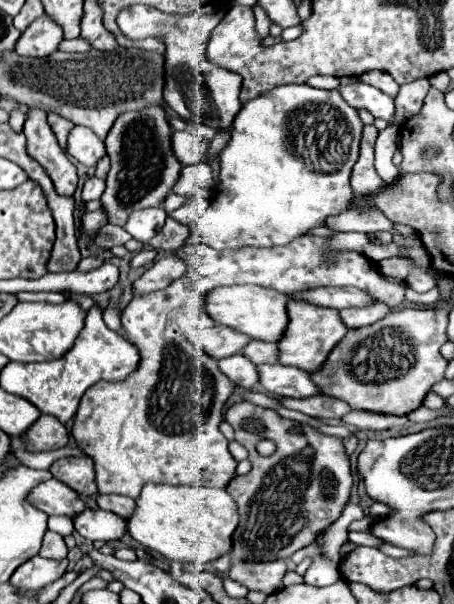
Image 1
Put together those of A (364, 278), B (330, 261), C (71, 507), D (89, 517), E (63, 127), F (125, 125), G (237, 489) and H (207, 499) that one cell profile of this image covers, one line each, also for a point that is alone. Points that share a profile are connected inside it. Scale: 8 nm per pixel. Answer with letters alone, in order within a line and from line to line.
A B
C
D
E
F
G
H

